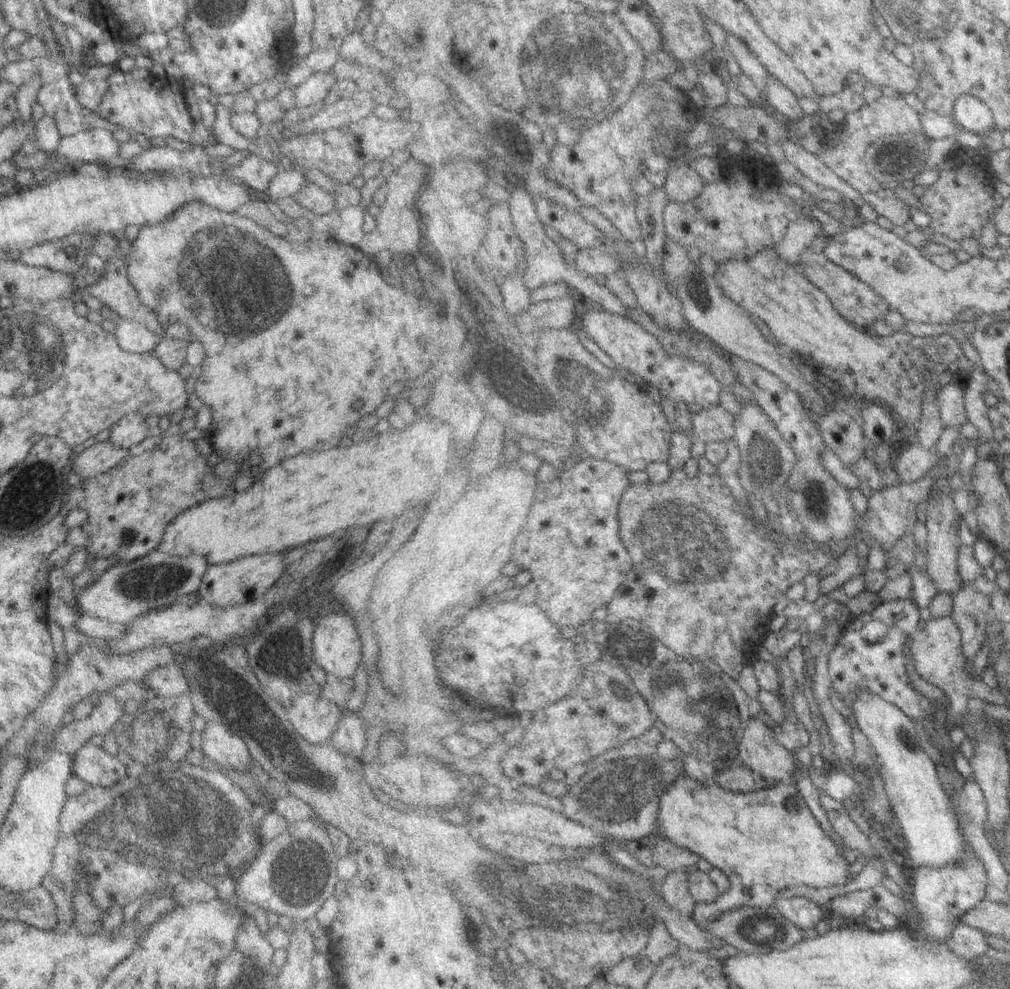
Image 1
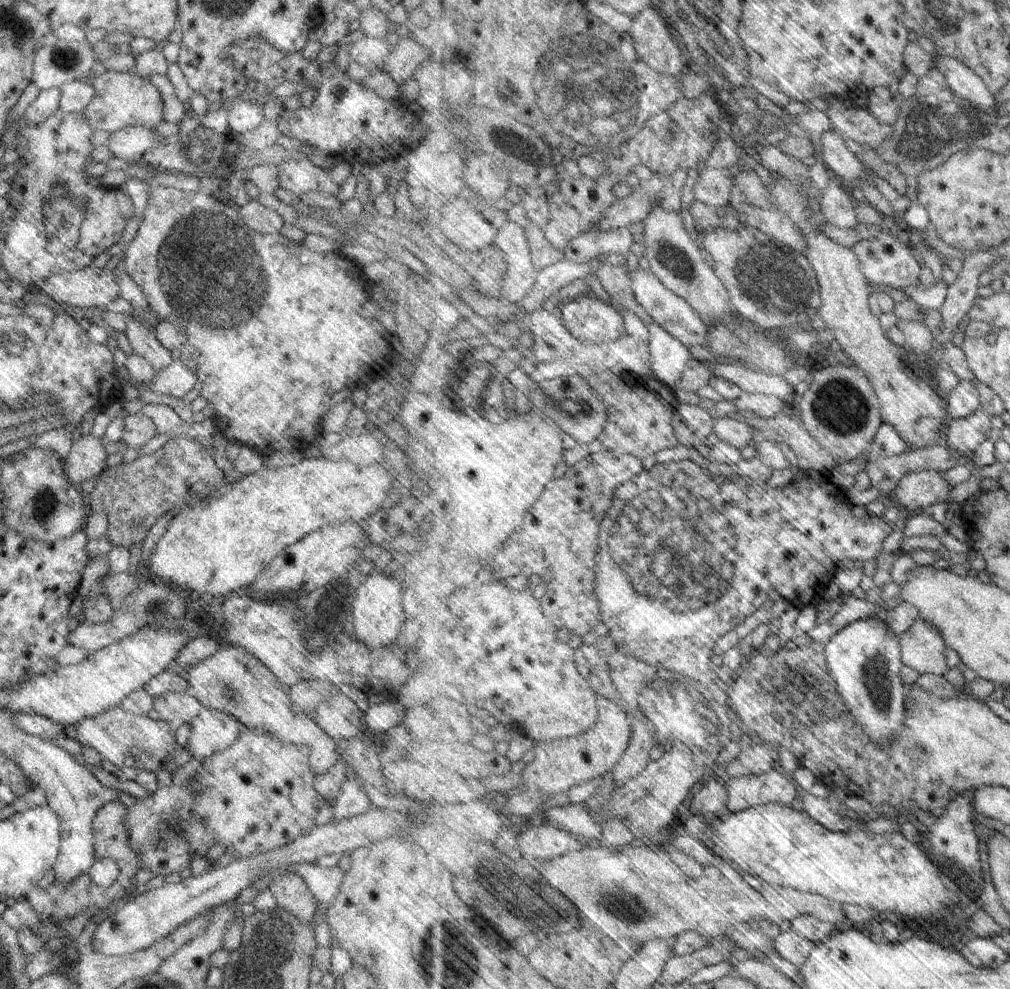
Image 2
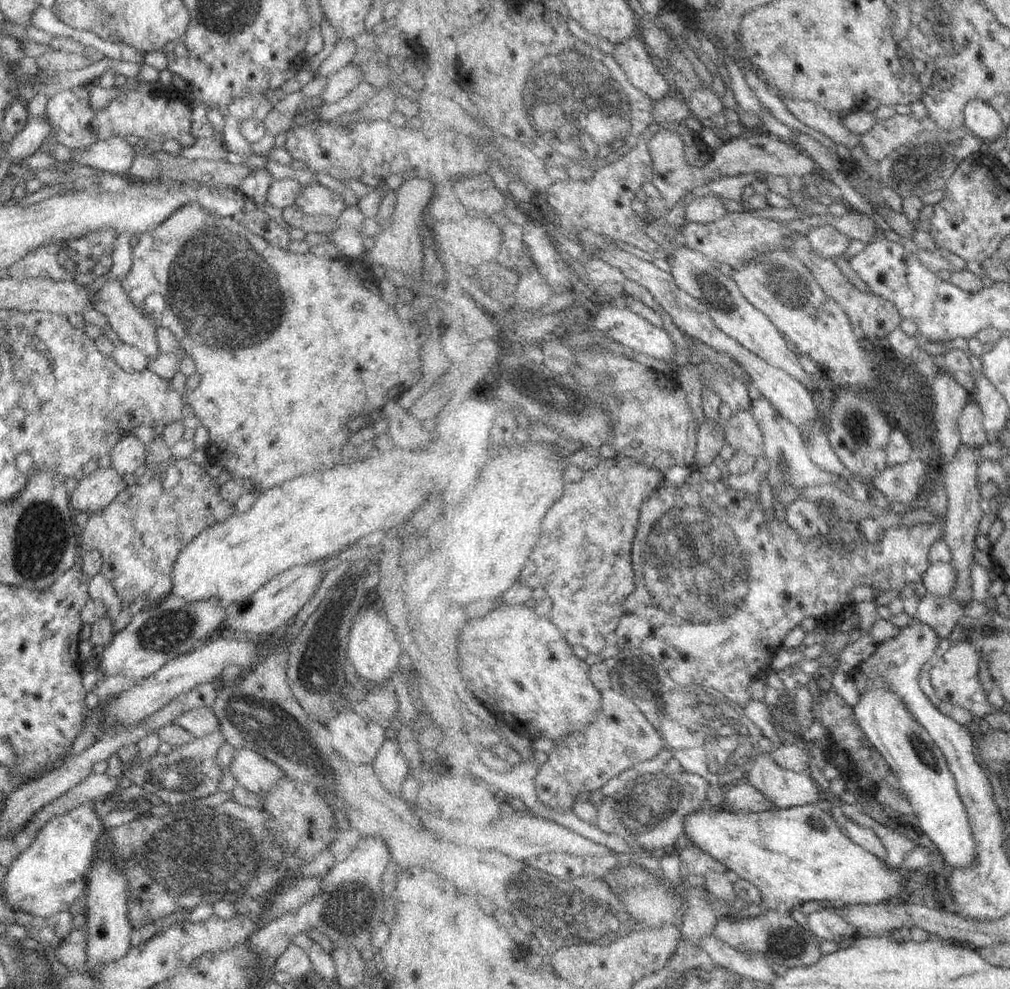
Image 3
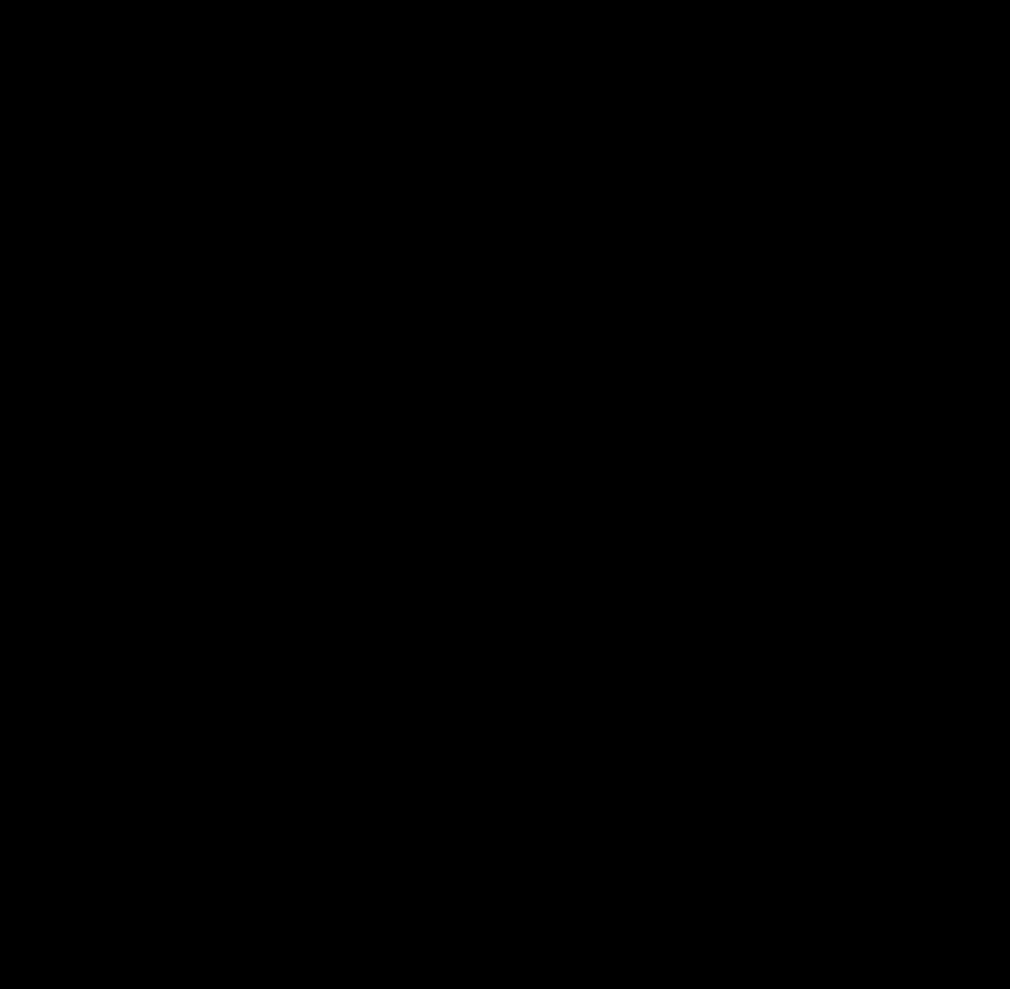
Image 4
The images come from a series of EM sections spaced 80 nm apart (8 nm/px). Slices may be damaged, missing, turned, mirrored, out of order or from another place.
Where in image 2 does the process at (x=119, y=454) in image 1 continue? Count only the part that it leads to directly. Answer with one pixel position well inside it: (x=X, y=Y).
(x=88, y=457)

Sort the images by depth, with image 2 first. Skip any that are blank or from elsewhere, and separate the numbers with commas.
2, 3, 1

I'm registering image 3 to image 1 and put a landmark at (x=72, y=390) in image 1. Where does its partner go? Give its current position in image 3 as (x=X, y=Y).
(x=62, y=412)

